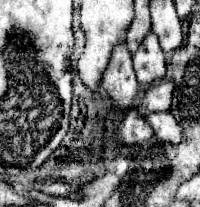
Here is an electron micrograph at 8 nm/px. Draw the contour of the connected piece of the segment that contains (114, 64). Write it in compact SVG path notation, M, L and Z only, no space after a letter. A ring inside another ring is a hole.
M120 42L112 50L108 68L102 76L102 86L108 92L108 96L114 100L114 108L128 110L134 104L138 92L138 80L132 68L132 56L128 52L126 42Z

